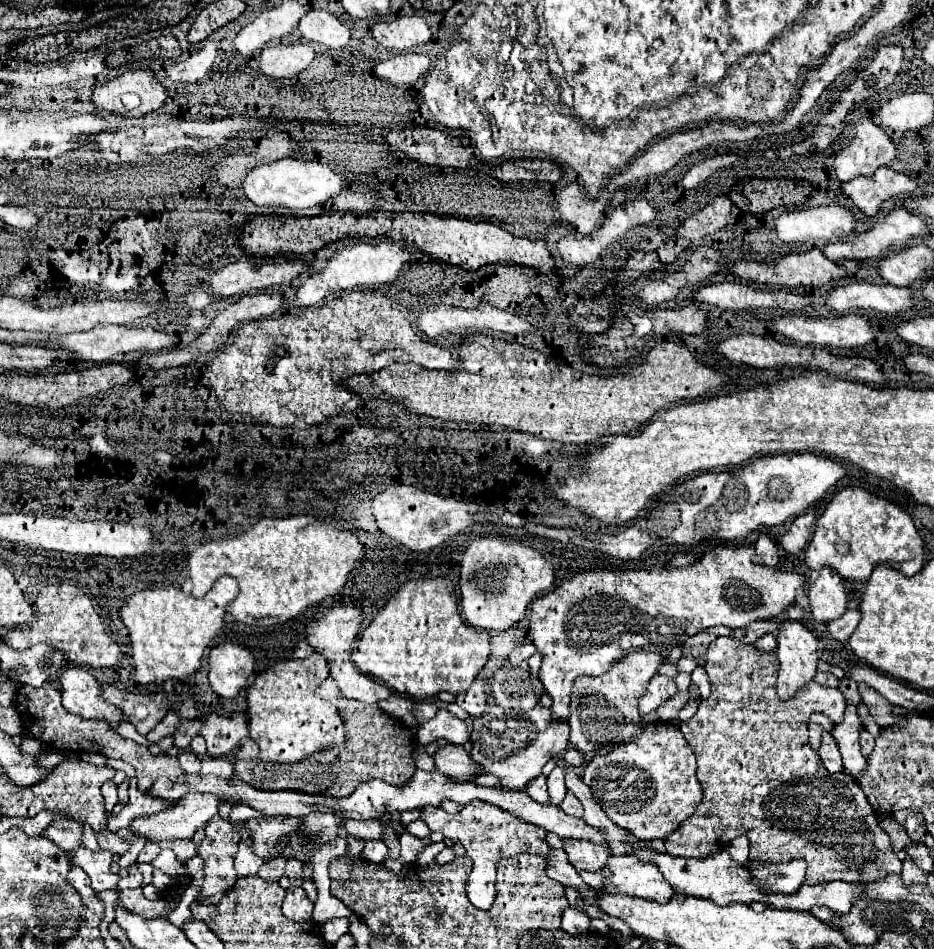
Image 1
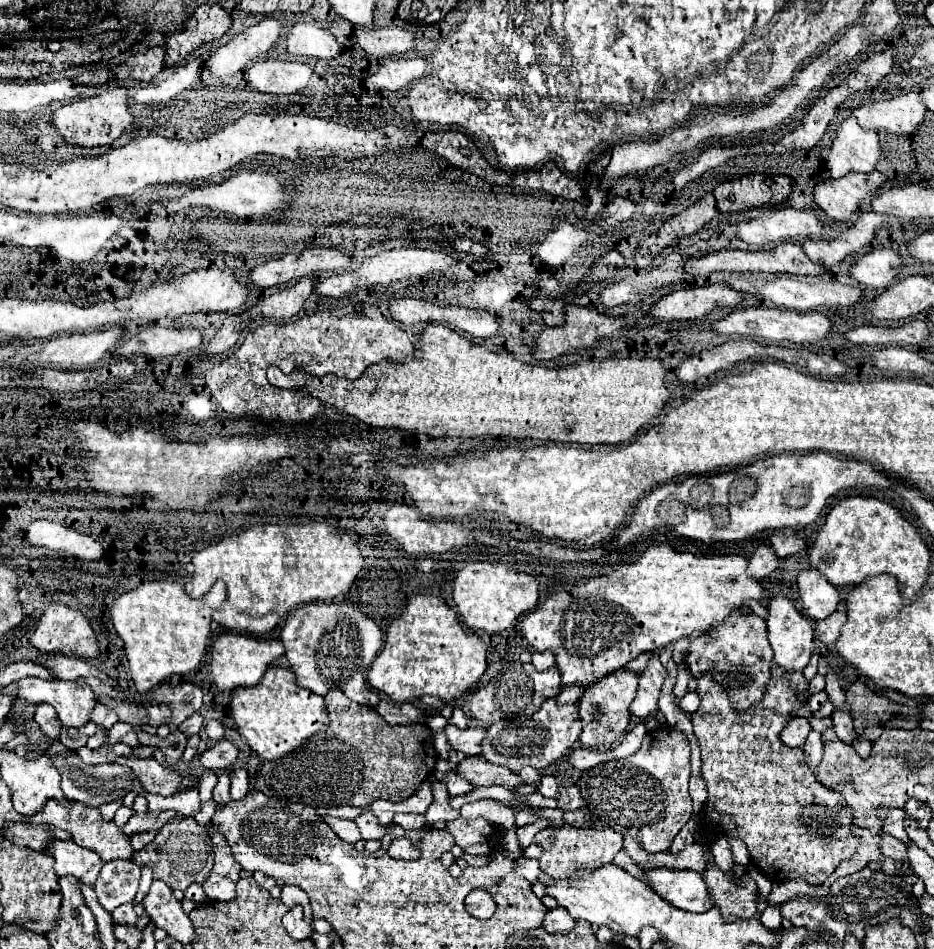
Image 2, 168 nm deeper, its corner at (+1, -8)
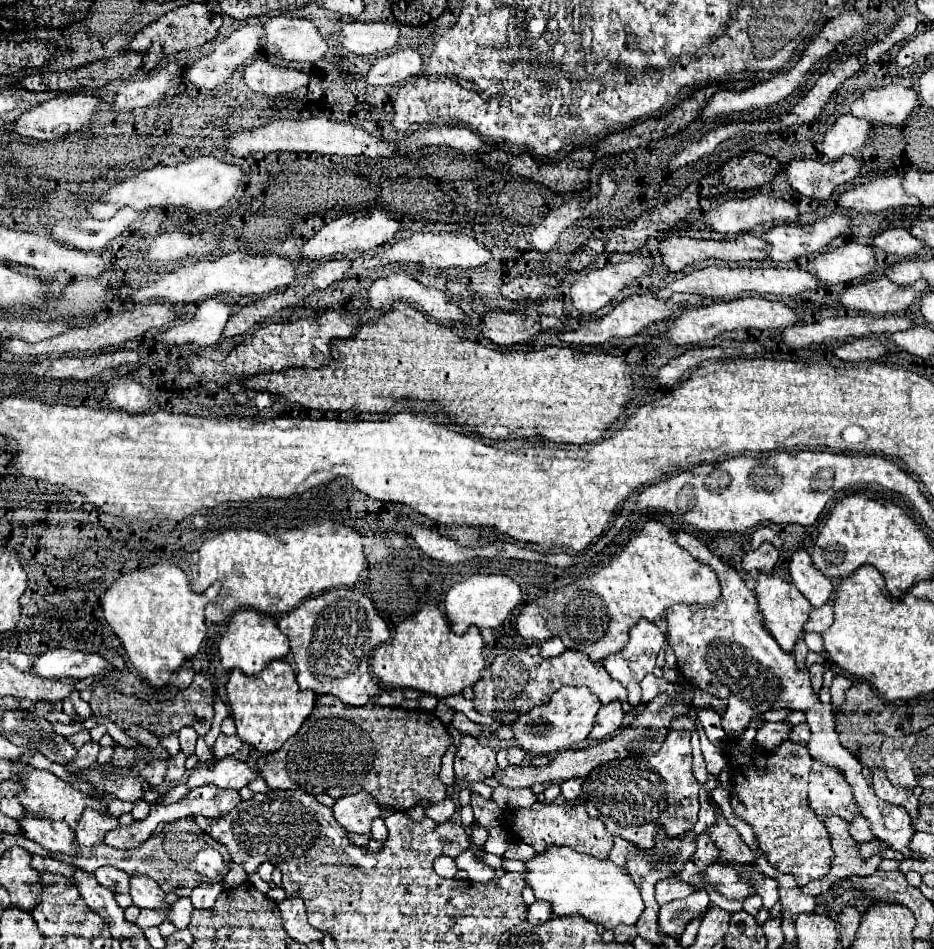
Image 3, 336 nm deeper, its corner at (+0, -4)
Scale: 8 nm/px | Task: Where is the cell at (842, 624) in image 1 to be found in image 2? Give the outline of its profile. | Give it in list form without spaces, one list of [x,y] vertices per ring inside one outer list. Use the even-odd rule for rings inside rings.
[[[833,612],[829,618],[817,622],[815,630],[817,630],[817,636],[819,640],[825,644],[825,646],[833,646],[841,634],[841,628],[843,624],[847,622],[847,614],[843,612]]]

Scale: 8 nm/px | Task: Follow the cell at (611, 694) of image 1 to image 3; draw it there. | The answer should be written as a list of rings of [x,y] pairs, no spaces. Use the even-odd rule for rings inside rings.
[[[610,702],[610,704],[602,706],[602,710],[596,716],[596,724],[590,732],[590,738],[598,740],[598,742],[610,740],[614,734],[620,732],[622,718],[624,718],[624,714],[620,708],[620,702]]]

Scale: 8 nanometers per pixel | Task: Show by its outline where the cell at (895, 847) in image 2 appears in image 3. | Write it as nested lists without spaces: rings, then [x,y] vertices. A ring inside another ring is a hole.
[[[854,816],[850,820],[850,836],[856,840],[856,842],[868,842],[874,838],[874,834],[870,834],[870,826],[866,826],[866,820],[862,816]]]

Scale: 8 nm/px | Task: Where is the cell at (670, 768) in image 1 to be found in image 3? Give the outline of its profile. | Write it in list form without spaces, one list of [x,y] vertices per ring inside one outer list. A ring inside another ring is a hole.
[[[670,730],[666,742],[654,756],[614,760],[594,768],[582,784],[586,812],[606,824],[610,834],[650,848],[654,834],[662,826],[668,836],[680,836],[698,822],[700,784],[692,774],[692,748],[688,730]]]

